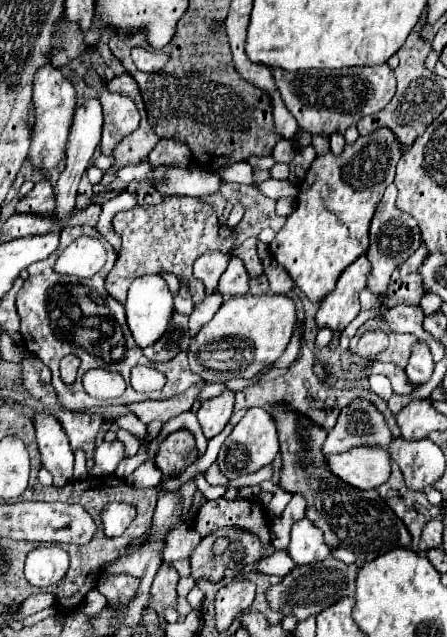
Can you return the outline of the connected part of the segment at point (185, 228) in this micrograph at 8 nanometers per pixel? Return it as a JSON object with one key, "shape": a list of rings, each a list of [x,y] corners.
{"shape":[[[164,196],[160,204],[136,206],[128,212],[118,212],[112,220],[112,228],[120,236],[122,246],[118,260],[106,278],[106,290],[120,304],[124,304],[132,280],[144,274],[162,272],[174,274],[182,280],[188,286],[194,304],[198,304],[206,294],[204,284],[192,272],[192,264],[206,252],[230,252],[232,248],[232,240],[218,238],[220,224],[214,208],[194,196]]]}

